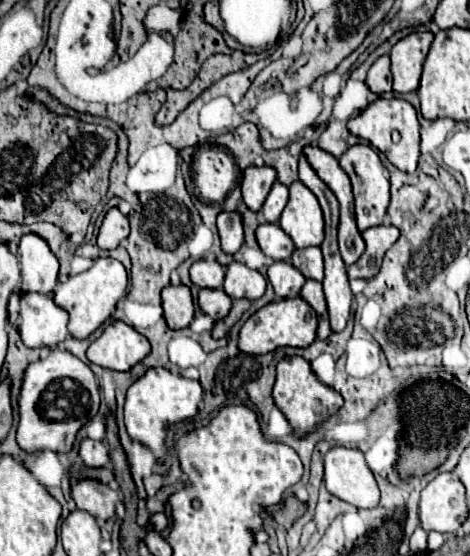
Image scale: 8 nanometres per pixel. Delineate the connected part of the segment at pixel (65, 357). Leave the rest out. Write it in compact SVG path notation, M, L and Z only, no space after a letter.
M54 348L46 358L32 362L26 368L18 406L20 424L16 440L24 450L34 452L48 448L54 452L68 452L76 432L98 412L98 380L90 366L78 360L72 352Z

